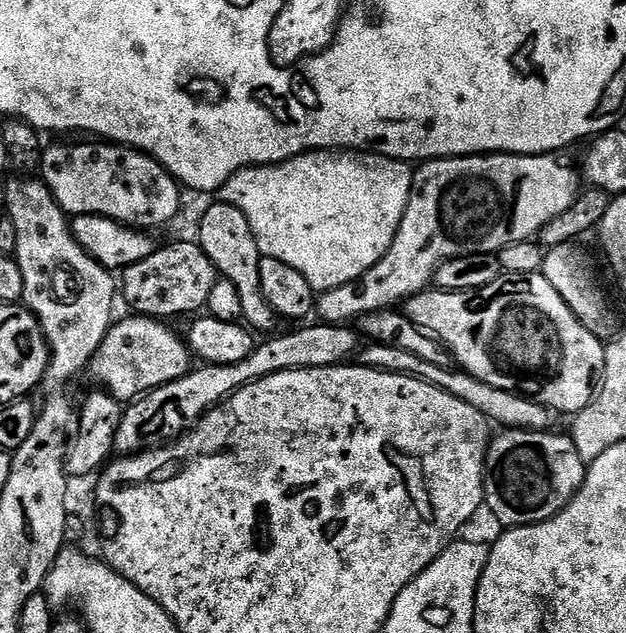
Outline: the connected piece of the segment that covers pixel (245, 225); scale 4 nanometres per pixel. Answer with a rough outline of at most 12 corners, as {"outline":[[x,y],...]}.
{"outline":[[214,203],[197,243],[237,287],[242,320],[271,329],[277,314],[259,283],[261,254],[249,219]]}

